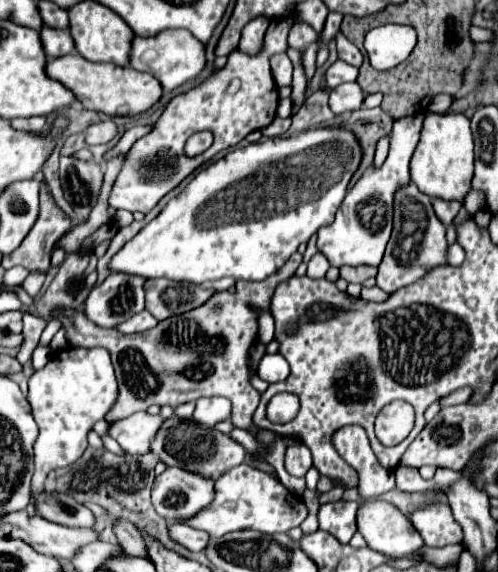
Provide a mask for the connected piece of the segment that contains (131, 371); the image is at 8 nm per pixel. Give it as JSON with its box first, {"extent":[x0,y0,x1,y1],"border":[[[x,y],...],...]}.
{"extent":[52,253,302,429],"border":[[[294,253],[274,275],[264,281],[238,281],[236,291],[214,293],[202,307],[160,321],[154,329],[134,335],[122,335],[116,329],[100,329],[86,319],[82,311],[70,307],[52,309],[52,321],[60,321],[66,339],[74,347],[106,347],[120,387],[118,401],[106,415],[106,421],[130,417],[134,411],[146,411],[150,405],[178,407],[180,401],[196,401],[198,397],[224,395],[232,401],[232,423],[240,429],[254,427],[252,415],[258,407],[260,393],[252,387],[250,349],[258,341],[258,317],[270,313],[270,299],[278,283],[290,279],[302,255]]]}

